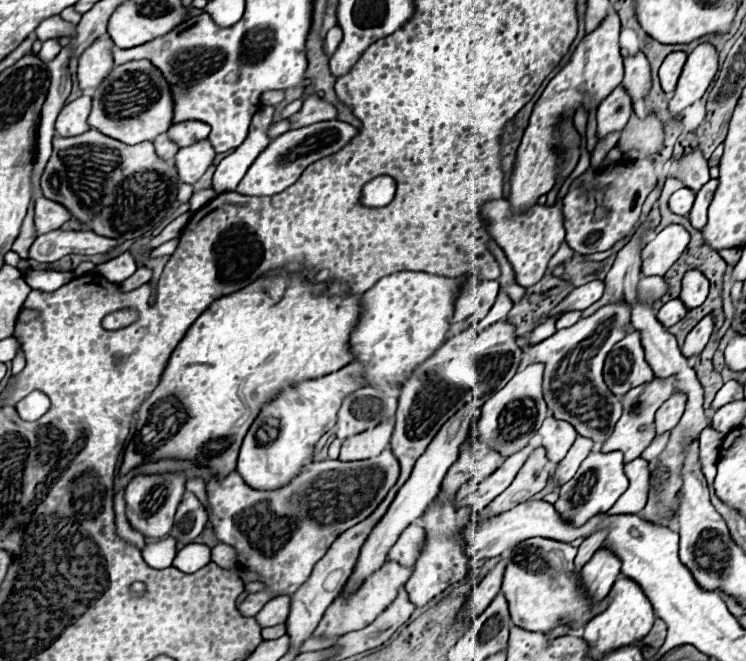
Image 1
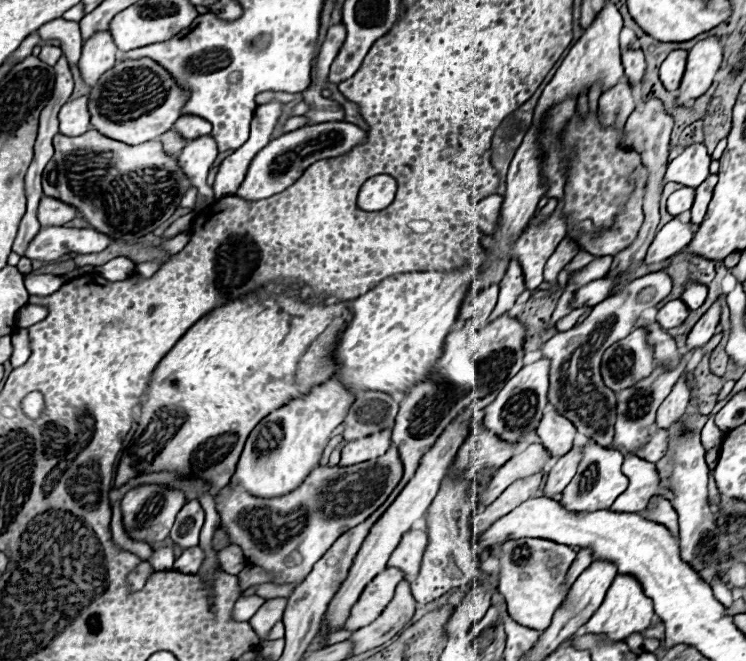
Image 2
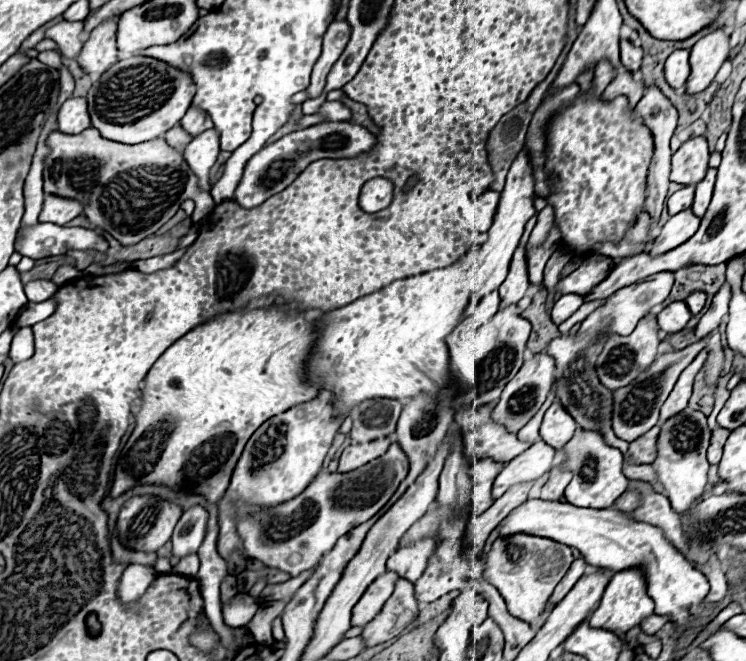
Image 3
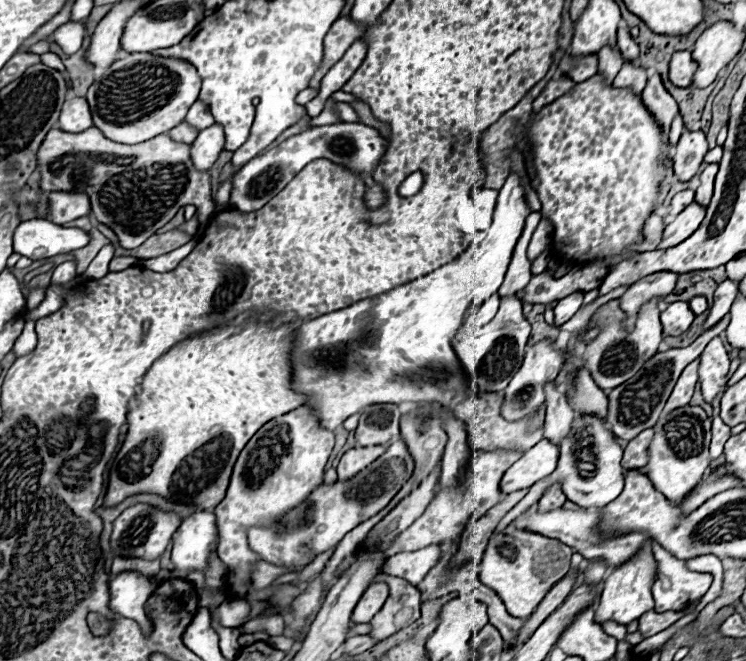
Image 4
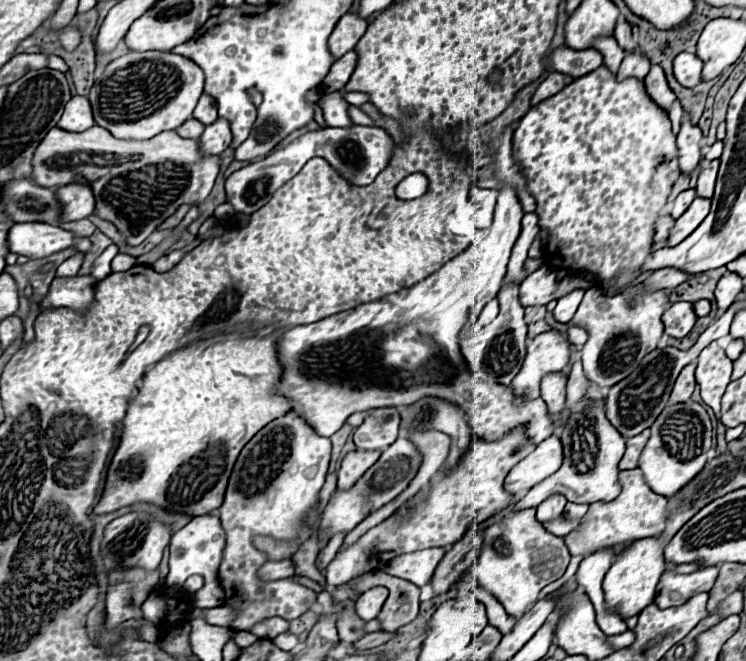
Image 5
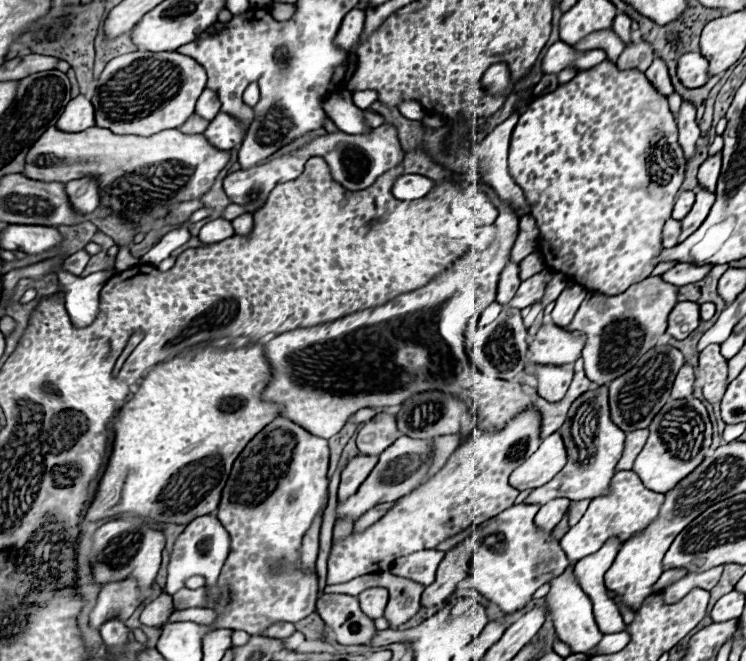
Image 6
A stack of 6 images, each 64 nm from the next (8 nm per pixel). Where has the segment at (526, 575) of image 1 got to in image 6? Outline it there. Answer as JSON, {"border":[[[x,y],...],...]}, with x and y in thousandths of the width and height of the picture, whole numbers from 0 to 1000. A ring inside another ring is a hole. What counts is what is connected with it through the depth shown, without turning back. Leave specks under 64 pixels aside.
{"border":[[[700,759],[678,769],[676,775],[654,787],[649,802],[660,802],[660,808],[668,811],[668,823],[665,826],[643,823],[630,847],[627,880],[633,884],[633,890],[638,890],[657,911],[668,914],[670,923],[678,929],[702,920],[713,908],[713,899],[727,884],[753,868],[756,859],[761,856],[761,844],[751,829],[751,823],[743,820],[737,808],[729,808],[716,796],[716,781],[721,772],[724,772],[721,762]],[[721,853],[751,853],[751,856],[721,856]]]}

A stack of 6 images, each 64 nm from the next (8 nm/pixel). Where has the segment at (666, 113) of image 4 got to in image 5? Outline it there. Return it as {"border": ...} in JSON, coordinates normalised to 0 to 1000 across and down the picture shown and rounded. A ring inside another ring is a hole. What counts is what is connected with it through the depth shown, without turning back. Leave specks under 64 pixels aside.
{"border":[[[874,97],[869,115],[863,118],[863,127],[866,127],[869,139],[874,142],[874,148],[879,148],[879,157],[885,157],[885,160],[890,160],[890,166],[895,166],[906,145],[898,136],[893,115],[890,115],[890,106],[882,97]]]}

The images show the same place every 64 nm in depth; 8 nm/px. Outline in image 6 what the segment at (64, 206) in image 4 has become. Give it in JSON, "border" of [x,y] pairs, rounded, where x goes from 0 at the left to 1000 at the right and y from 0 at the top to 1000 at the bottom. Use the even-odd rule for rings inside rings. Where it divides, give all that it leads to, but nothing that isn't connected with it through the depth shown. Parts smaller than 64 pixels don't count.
{"border":[[[113,266],[107,272],[91,275],[88,290],[91,290],[97,312],[107,324],[118,324],[118,321],[129,318],[129,312],[134,312],[134,278],[123,266]]]}

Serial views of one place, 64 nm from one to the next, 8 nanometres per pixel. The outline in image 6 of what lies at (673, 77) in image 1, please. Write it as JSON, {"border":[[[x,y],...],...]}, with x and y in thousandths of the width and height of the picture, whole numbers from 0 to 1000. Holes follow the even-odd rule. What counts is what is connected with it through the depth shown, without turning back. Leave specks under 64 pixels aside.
{"border":[[[925,79],[917,82],[909,91],[909,118],[920,133],[938,133],[944,130],[952,115],[949,115],[949,91],[938,79]]]}

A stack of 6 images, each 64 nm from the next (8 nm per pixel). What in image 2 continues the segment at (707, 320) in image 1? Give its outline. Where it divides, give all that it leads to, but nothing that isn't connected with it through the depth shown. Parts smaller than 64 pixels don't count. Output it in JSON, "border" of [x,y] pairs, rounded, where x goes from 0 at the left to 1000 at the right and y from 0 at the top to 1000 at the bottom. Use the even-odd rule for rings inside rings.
{"border":[[[971,445],[949,466],[949,472],[933,487],[933,493],[928,496],[928,502],[922,505],[922,517],[920,517],[920,526],[928,530],[928,526],[938,526],[944,523],[954,508],[957,508],[957,499],[965,487],[965,475],[968,475],[968,457],[971,457]]]}

